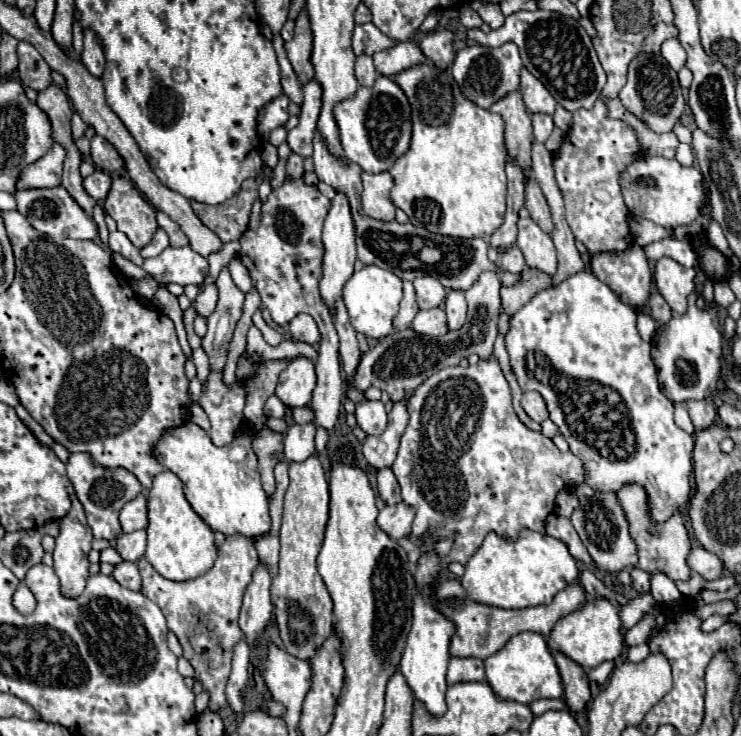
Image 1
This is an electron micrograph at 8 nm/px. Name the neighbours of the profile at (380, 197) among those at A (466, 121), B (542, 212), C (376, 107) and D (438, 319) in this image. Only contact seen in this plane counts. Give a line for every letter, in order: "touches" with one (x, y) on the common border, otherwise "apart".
A: touches (390, 190)
B: apart
C: touches (375, 173)
D: apart

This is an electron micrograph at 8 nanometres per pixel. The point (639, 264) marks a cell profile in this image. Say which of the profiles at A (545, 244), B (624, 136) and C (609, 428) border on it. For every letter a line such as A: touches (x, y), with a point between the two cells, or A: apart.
A: apart
B: touches (613, 250)
C: touches (613, 290)

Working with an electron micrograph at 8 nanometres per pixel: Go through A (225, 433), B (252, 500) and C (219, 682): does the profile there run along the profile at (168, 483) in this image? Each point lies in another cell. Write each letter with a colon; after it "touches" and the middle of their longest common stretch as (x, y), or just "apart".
A: apart
B: touches (188, 501)
C: touches (181, 580)

